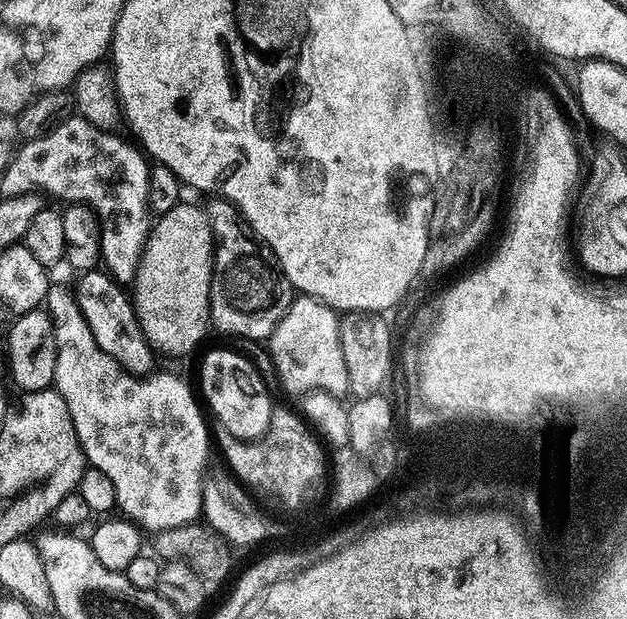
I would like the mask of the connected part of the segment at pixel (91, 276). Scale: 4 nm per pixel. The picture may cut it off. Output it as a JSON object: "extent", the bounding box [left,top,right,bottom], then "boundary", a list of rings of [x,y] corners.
{"extent":[75,268,155,376],"boundary":[[[101,268],[86,270],[78,278],[81,279],[78,280],[77,286],[75,285],[75,295],[79,312],[83,312],[87,320],[87,328],[91,328],[95,336],[95,344],[99,344],[99,348],[107,352],[107,356],[115,359],[129,373],[138,376],[150,373],[154,369],[155,351],[141,331],[130,295],[126,291],[124,294],[121,291],[124,289]]]}

